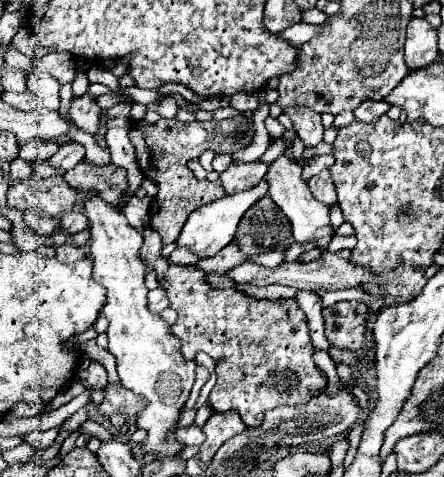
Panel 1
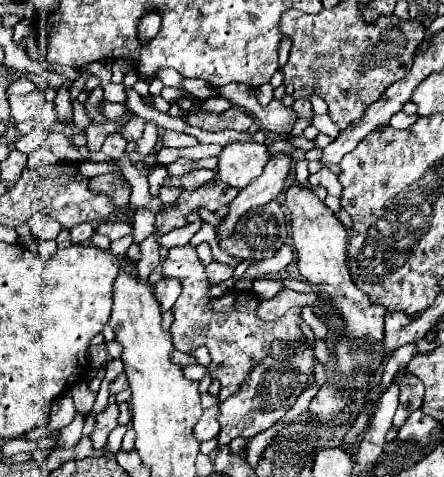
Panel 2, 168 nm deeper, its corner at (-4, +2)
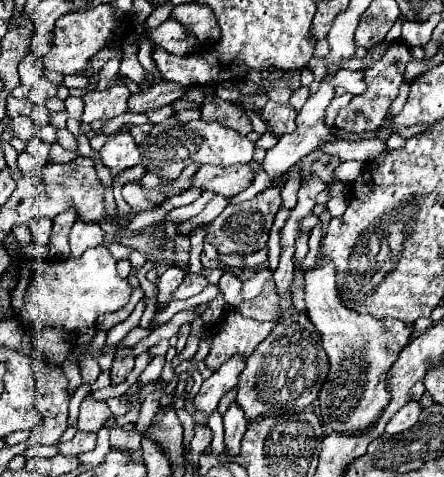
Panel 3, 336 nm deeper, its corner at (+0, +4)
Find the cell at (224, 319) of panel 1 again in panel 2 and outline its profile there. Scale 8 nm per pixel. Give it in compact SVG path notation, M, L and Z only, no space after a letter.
M190 245L172 247L168 257L162 261L164 277L174 277L182 283L182 295L174 303L174 323L172 323L172 339L174 347L182 353L192 353L194 349L206 345L210 349L210 375L222 383L218 399L224 401L232 391L240 391L240 383L248 377L248 371L260 359L270 355L272 341L282 341L292 345L296 339L304 339L306 335L300 329L300 307L292 307L278 321L262 321L258 317L260 299L252 291L228 291L220 297L208 295L212 285L208 283L206 269L196 255L196 249Z

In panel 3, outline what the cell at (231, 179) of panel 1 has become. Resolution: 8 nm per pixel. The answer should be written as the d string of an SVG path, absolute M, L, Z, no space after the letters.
M172 117L152 125L152 131L146 135L146 139L138 145L142 161L140 165L144 167L146 173L154 173L162 181L174 181L180 177L184 167L188 163L198 163L198 165L236 165L236 163L250 163L254 157L254 143L240 135L238 131L224 127L220 123L206 123L206 121L188 121L188 123L178 123Z

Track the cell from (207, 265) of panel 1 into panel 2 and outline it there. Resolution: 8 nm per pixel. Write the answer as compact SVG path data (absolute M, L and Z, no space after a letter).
M212 261L208 267L206 267L206 273L208 273L208 279L210 283L222 283L226 279L230 279L234 275L234 267L230 265L224 265L224 263L218 263L218 261Z

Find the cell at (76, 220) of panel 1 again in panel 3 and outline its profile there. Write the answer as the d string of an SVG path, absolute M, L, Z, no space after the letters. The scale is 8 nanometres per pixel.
M76 221L72 231L70 231L70 247L72 247L72 257L82 257L84 249L98 247L104 241L104 231L96 223L88 221Z

